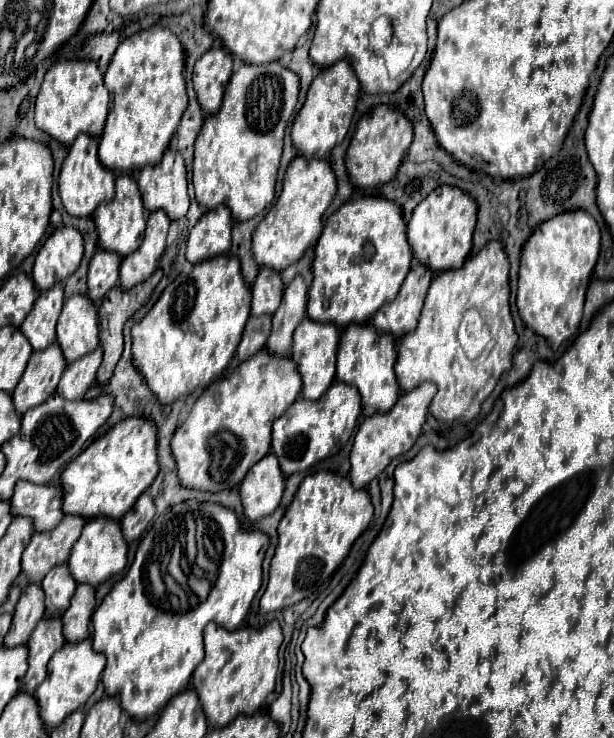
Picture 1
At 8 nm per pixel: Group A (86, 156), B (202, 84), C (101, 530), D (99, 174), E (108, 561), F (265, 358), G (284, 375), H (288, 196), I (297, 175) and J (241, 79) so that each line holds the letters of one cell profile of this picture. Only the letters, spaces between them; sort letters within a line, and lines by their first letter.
A D
B
C E
F G
H I
J

